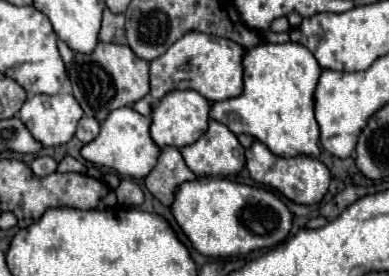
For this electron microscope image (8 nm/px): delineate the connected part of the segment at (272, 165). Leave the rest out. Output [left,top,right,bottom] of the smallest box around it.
[246,141,330,205]

